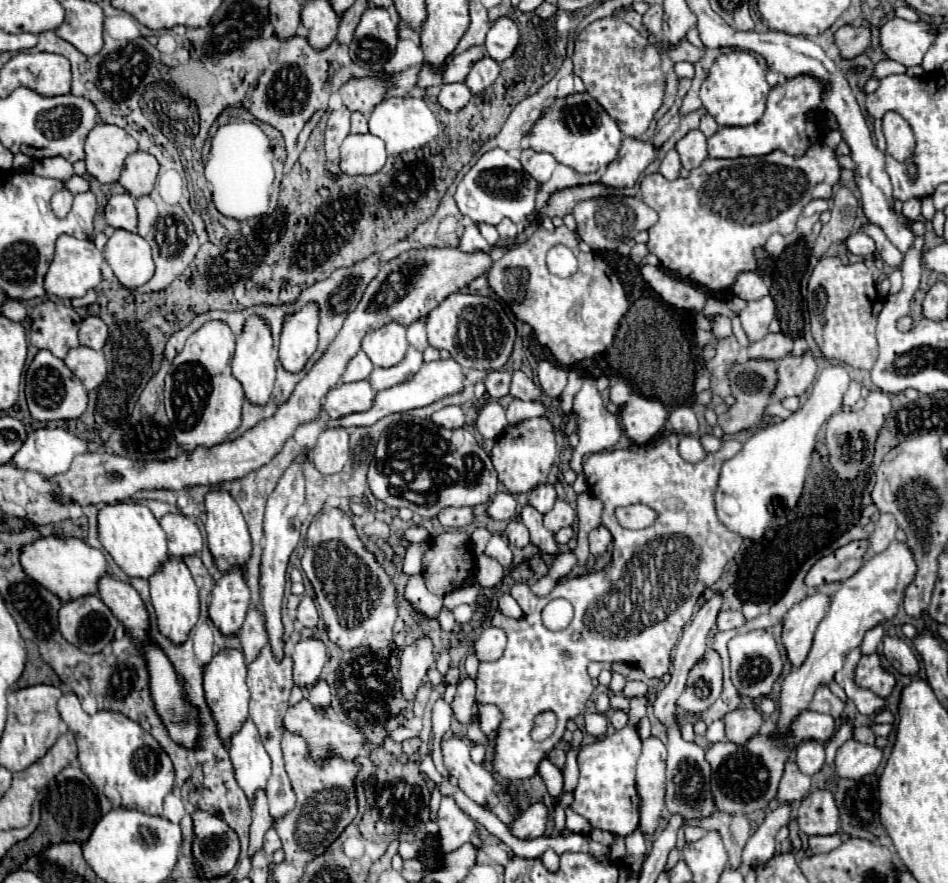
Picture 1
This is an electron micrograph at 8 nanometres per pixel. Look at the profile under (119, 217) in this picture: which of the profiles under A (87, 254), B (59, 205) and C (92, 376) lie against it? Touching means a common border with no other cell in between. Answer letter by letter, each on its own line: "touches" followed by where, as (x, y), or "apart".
A: apart
B: apart
C: apart

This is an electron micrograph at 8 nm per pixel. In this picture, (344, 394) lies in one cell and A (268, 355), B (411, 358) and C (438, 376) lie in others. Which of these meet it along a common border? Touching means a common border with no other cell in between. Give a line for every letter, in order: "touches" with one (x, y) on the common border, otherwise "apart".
A: apart
B: touches (371, 386)
C: touches (357, 412)

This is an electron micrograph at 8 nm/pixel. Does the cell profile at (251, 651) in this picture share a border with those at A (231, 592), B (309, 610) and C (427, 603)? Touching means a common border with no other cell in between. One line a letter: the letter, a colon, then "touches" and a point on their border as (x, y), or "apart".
A: touches (243, 622)
B: apart
C: apart

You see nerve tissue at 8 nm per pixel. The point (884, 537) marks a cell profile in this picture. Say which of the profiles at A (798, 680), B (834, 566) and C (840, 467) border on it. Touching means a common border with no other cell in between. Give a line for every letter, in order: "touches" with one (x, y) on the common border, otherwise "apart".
A: touches (881, 550)
B: touches (867, 549)
C: apart

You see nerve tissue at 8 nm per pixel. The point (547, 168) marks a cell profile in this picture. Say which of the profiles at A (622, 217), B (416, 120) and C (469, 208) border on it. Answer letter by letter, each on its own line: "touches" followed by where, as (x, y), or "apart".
A: apart
B: apart
C: touches (529, 174)

